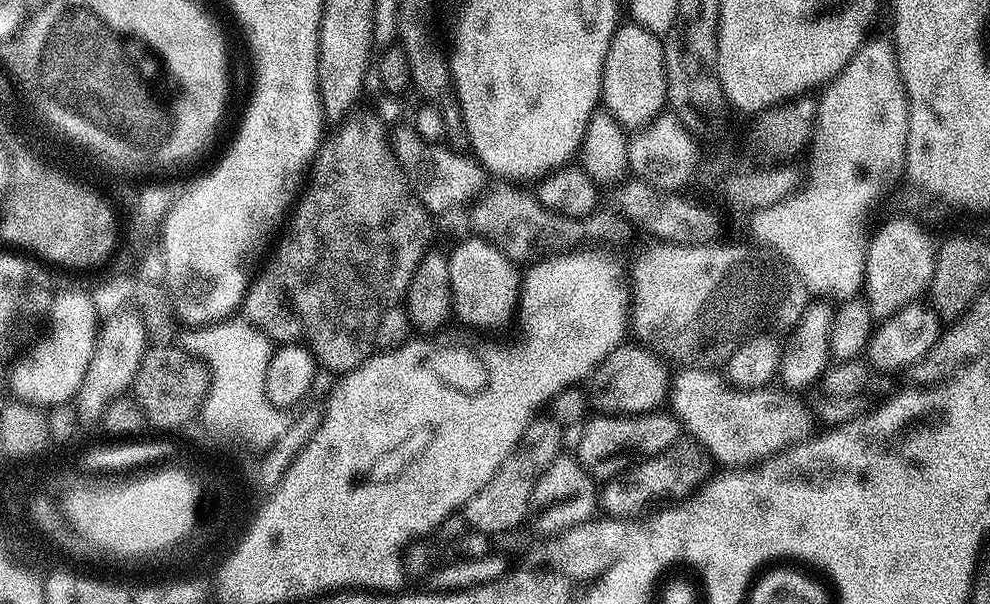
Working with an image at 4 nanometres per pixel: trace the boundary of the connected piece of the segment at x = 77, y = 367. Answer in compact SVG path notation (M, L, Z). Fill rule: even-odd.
M68 288L57 296L55 293L48 306L46 328L47 324L48 333L25 347L11 361L12 369L8 372L8 388L16 395L13 397L21 404L34 404L41 410L75 401L78 386L82 386L82 374L90 366L98 331L98 313L91 295L76 288Z

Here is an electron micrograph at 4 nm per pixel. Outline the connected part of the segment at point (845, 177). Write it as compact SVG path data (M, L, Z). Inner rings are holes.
M889 38L864 41L850 63L829 81L817 97L815 126L806 152L806 176L794 193L768 208L751 213L752 237L783 257L803 278L811 293L832 302L853 299L863 289L865 258L868 256L868 217L884 194L901 179L904 171L906 134L909 132L909 104L897 70L895 45Z

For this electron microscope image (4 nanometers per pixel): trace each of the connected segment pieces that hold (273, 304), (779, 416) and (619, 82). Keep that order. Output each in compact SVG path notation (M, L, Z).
M364 112L361 116L356 116L357 114L352 114L347 117L339 125L340 128L336 133L329 135L327 139L323 141L320 145L319 152L316 153L315 160L312 161L310 165L310 175L306 180L306 187L303 189L302 195L299 197L298 203L291 209L290 217L292 216L292 229L289 230L288 233L285 234L284 237L281 235L279 237L280 245L276 248L276 253L273 254L272 257L269 255L267 257L266 263L255 273L254 279L251 284L248 286L248 293L244 296L244 303L242 305L242 316L243 319L249 320L252 325L254 325L258 330L262 330L265 334L268 335L268 339L275 342L277 345L300 345L306 349L311 354L315 363L319 365L322 369L329 368L330 371L336 372L335 374L343 374L349 372L350 370L354 370L362 361L368 359L369 356L373 355L374 349L376 348L376 331L378 330L378 318L382 318L382 314L387 310L387 308L395 308L397 305L401 303L408 295L408 287L410 286L410 278L414 278L414 266L418 266L418 254L420 253L420 238L418 238L418 220L416 218L400 218L400 184L408 184L408 179L404 177L404 172L398 166L398 162L394 158L394 154L392 153L392 145L390 143L389 137L386 135L386 128L384 132L384 124L379 120L376 116L371 116L370 113Z
M685 367L683 370L671 377L670 380L670 411L677 420L680 421L683 431L687 433L691 439L707 450L712 455L713 461L717 465L723 466L725 469L731 470L734 468L747 468L749 466L755 466L757 464L764 463L765 460L770 459L771 456L779 456L781 452L785 452L787 448L792 448L796 444L801 444L803 440L809 439L813 435L814 429L812 429L812 416L814 420L814 412L807 408L802 401L799 400L799 395L793 394L788 390L779 390L775 392L775 387L769 386L767 388L755 388L754 390L740 391L738 388L733 388L729 385L727 379L723 375L719 376L719 371L709 370L707 368L689 368Z
M621 23L612 35L602 70L600 99L606 111L618 118L625 130L639 130L665 111L668 103L664 42L641 24L627 23Z

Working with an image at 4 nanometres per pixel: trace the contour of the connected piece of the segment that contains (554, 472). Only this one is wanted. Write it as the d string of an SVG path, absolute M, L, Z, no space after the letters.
M561 454L550 462L534 486L528 503L527 523L533 533L541 532L541 537L551 538L593 519L595 512L592 511L595 508L598 508L597 481L582 467L575 455Z

